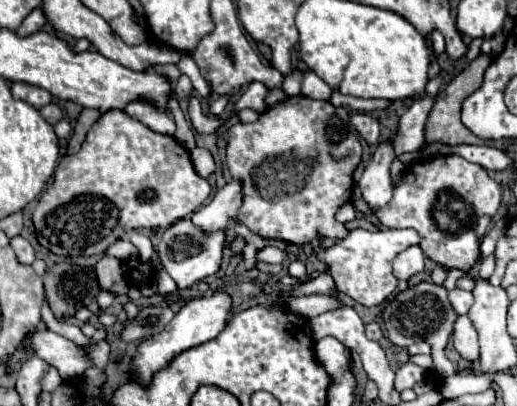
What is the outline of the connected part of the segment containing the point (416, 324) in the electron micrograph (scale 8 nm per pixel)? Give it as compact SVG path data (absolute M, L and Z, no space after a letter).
M418 283L414 287L408 287L406 291L398 293L386 307L384 307L384 327L388 333L388 339L398 347L408 347L412 343L418 343L420 339L428 341L432 345L432 371L436 371L438 379L444 379L448 375L454 375L454 365L446 359L444 347L448 343L448 337L452 335L452 325L456 321L456 311L452 309L448 301L448 291L434 283Z

